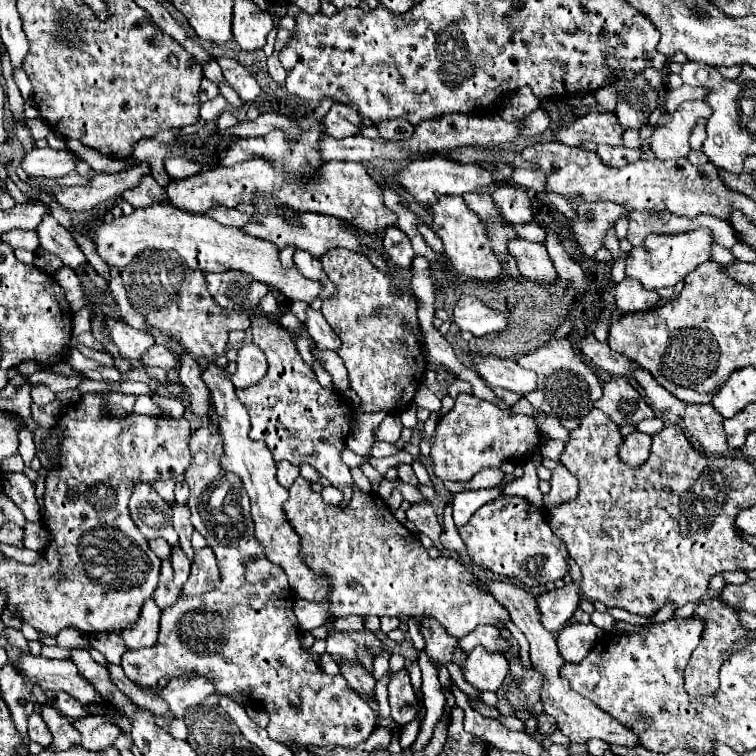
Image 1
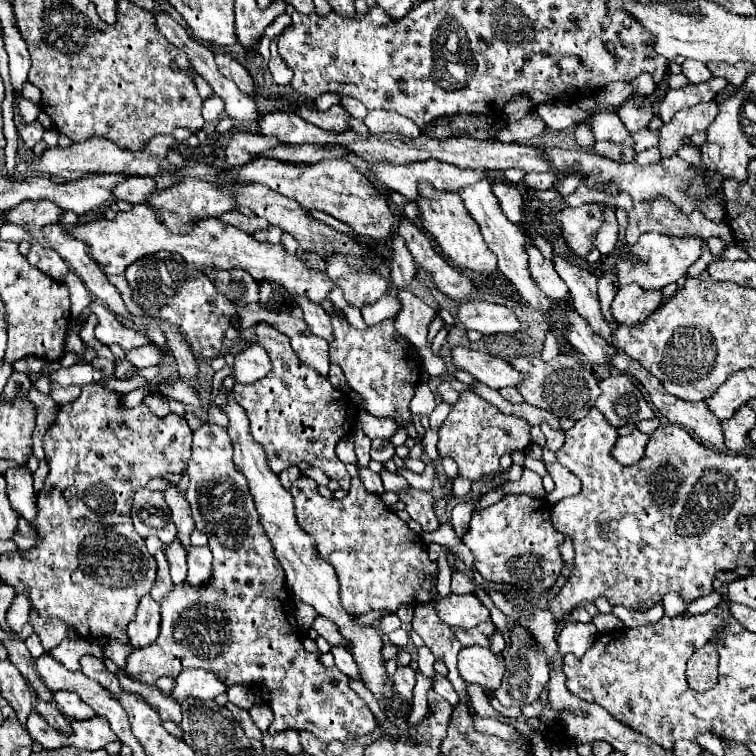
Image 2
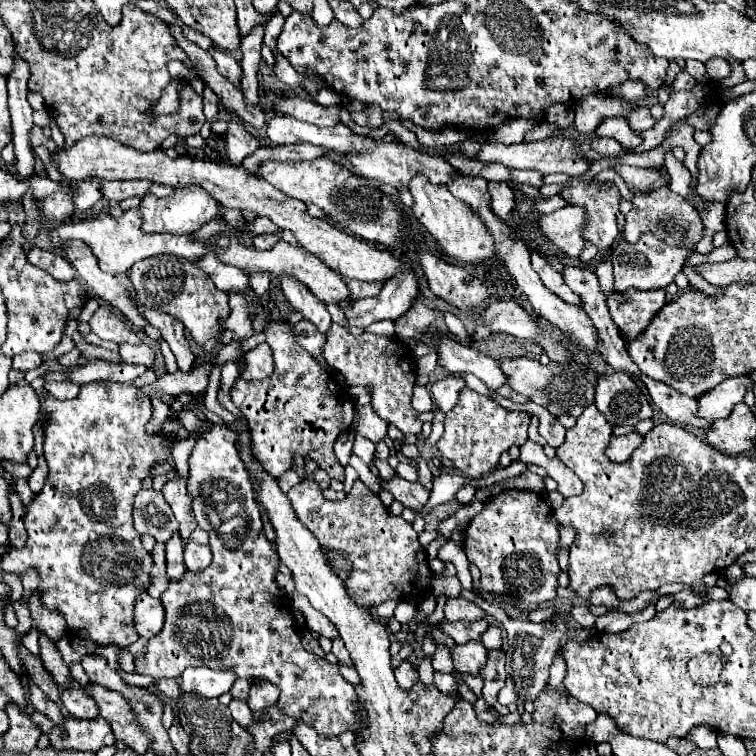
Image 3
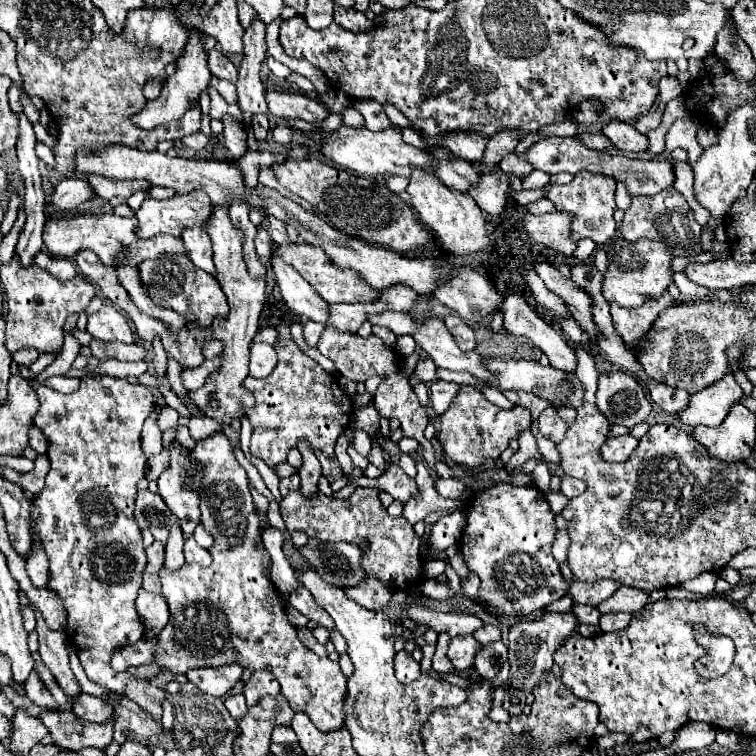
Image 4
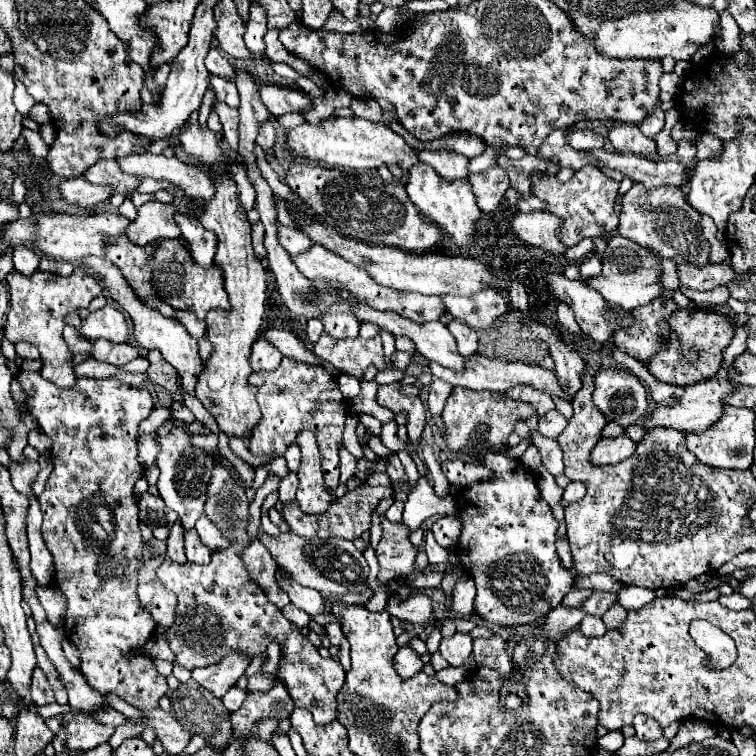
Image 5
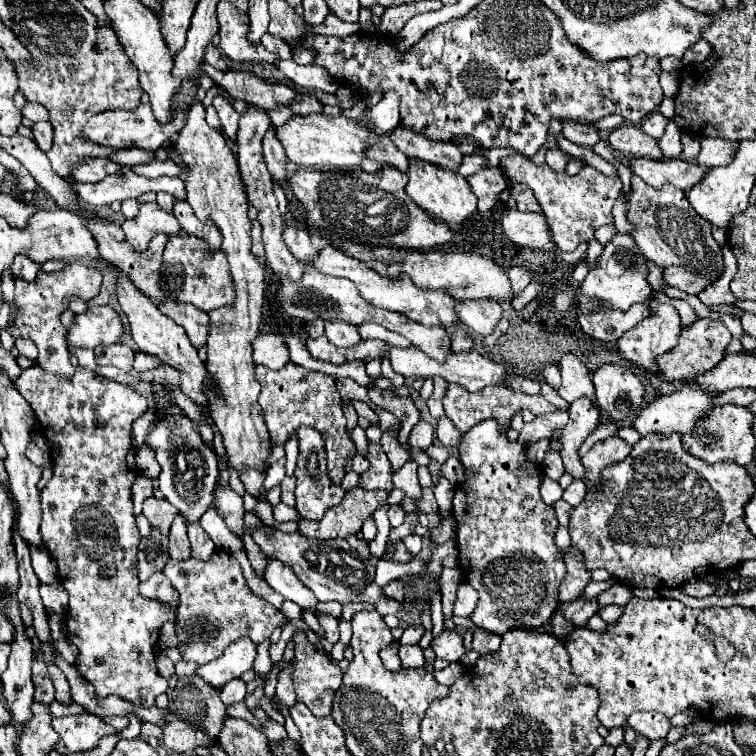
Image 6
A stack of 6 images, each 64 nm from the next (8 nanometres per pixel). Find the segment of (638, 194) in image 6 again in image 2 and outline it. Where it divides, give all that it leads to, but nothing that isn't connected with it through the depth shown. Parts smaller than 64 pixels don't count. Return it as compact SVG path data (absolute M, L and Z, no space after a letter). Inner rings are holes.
M660 198L656 202L646 202L646 204L634 204L634 210L628 212L628 228L626 228L626 240L628 244L634 244L638 242L640 234L644 232L658 232L658 234L668 234L668 236L704 236L704 238L710 238L710 236L718 236L722 238L726 244L734 244L734 238L732 238L732 230L730 226L720 220L720 222L714 222L714 220L708 220L702 212L696 212L696 214L680 214L680 210L676 210L676 206L672 206L666 198Z

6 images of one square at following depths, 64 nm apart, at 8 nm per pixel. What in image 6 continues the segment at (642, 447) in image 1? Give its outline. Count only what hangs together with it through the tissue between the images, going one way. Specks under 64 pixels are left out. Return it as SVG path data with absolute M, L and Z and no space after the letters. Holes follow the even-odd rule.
M612 436L612 438L606 438L602 442L596 442L588 450L588 454L582 456L582 464L584 464L584 470L586 470L584 484L588 488L598 488L600 470L608 464L624 460L630 454L630 450L632 450L632 446L628 442L624 442L620 436Z

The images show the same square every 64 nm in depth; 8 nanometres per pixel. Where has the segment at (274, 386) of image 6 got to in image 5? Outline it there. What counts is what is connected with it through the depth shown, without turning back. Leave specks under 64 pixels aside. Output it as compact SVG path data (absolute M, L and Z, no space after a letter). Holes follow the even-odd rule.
M284 356L276 370L252 374L248 382L258 388L256 400L262 412L262 418L252 430L252 438L248 444L250 452L254 456L274 454L276 458L280 458L284 456L286 448L296 440L300 432L310 430L316 434L322 470L324 470L324 482L328 488L338 488L338 478L340 478L338 448L342 444L342 430L344 430L344 420L348 416L348 402L344 400L336 384L336 376L332 376L318 364L304 364Z

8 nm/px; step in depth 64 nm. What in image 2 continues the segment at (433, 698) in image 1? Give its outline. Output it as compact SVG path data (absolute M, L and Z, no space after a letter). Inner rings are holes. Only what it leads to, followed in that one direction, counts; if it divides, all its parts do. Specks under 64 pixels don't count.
M422 646L422 648L418 650L418 670L430 680L432 688L434 688L434 678L436 678L434 662L436 662L436 658L432 656L432 652L430 652L426 646Z

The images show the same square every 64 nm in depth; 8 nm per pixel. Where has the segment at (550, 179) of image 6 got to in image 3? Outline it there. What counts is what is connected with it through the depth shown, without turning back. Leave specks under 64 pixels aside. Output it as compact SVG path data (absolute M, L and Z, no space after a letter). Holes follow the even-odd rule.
M576 182L570 190L564 190L562 196L576 206L582 206L588 216L590 224L584 228L584 238L592 242L598 250L611 247L619 234L616 212L620 206L620 192L614 186L610 192L602 192L594 186L584 186Z

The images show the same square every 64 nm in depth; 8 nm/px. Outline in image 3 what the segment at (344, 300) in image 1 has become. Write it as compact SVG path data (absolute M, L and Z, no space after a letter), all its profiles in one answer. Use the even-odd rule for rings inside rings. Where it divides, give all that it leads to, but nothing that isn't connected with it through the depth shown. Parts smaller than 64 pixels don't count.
M344 278L344 282L348 284L348 292L352 294L352 302L362 300L362 298L370 298L370 296L378 296L384 282L360 282L360 280L350 280ZM332 324L324 344L324 358L346 378L350 386L362 386L370 392L370 406L380 418L394 424L406 436L418 434L422 430L422 422L416 418L416 410L410 406L412 388L416 384L416 358L404 342L370 332L350 334L346 328Z

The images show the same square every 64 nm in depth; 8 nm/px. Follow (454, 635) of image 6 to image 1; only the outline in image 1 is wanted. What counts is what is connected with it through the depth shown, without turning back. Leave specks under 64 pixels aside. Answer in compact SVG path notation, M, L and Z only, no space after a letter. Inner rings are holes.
M476 646L472 654L466 656L464 678L478 690L496 692L508 676L508 660L496 652L488 652L482 646Z

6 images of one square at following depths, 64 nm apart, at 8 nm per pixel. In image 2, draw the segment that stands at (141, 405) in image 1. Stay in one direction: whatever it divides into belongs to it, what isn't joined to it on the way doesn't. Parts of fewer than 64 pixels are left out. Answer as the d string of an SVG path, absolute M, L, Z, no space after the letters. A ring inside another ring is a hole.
M156 394L146 396L142 404L144 404L144 406L148 406L148 408L150 408L150 412L152 412L152 414L156 414L158 418L164 418L164 416L170 412L170 408L168 408L168 400L166 400L166 398L162 398L162 396L156 396Z

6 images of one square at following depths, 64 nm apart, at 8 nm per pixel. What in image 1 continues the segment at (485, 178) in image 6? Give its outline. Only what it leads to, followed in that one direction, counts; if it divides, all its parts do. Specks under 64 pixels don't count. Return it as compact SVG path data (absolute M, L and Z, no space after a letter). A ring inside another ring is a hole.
M504 184L492 190L492 200L498 212L508 222L530 222L532 220L532 200L526 190Z

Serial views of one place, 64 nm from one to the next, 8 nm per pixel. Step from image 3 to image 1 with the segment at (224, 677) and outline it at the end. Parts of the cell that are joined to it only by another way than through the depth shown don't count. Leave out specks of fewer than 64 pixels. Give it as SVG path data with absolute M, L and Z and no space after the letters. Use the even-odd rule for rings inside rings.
M196 678L196 680L170 680L164 688L160 688L160 692L156 692L156 696L168 704L170 712L176 718L182 718L184 712L194 706L194 704L202 704L206 696L210 696L212 692L216 692L216 688L210 682L204 682L204 678Z

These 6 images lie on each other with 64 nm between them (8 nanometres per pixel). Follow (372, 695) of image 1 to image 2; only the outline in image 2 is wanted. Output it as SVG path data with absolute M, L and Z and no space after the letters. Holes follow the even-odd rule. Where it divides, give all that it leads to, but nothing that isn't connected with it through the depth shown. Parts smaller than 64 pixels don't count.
M340 646L334 648L334 650L330 650L330 652L334 654L334 660L336 660L336 666L338 666L340 672L344 672L352 680L362 680L360 672L358 672L358 666L356 666L356 662L354 662L354 658L352 658L350 652L342 650Z

